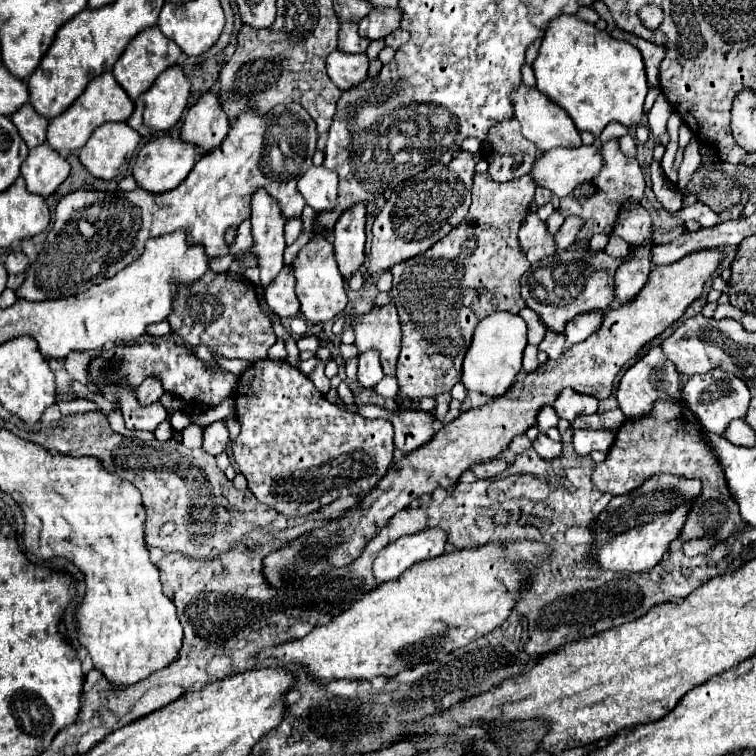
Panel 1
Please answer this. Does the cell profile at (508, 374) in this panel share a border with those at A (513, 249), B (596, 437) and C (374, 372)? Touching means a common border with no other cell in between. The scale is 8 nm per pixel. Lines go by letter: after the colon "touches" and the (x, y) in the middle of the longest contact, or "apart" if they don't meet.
A: touches (475, 330)
B: apart
C: apart

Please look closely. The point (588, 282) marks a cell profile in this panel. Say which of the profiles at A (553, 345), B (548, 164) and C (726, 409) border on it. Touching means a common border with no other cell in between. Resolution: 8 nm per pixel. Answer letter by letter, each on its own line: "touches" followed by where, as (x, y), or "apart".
A: touches (553, 329)
B: apart
C: apart

